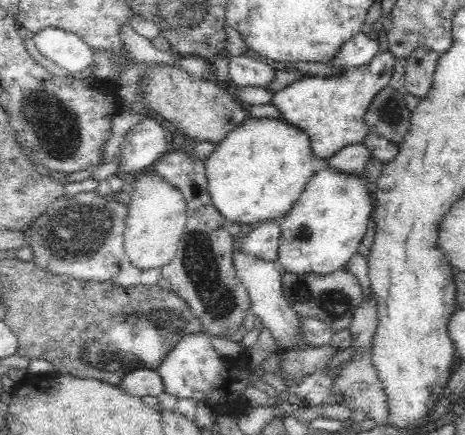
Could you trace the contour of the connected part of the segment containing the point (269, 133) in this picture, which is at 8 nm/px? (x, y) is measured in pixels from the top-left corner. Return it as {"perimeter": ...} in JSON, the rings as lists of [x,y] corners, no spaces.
{"perimeter":[[[248,117],[247,121],[238,125],[234,131],[230,131],[218,143],[205,161],[207,188],[213,206],[226,223],[238,223],[244,230],[264,223],[264,221],[279,221],[300,199],[310,176],[316,173],[314,158],[306,132],[293,125],[288,125],[281,118],[251,119]]]}

